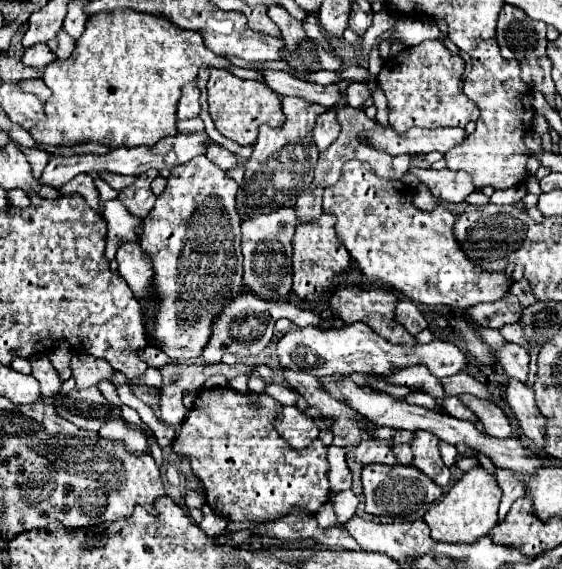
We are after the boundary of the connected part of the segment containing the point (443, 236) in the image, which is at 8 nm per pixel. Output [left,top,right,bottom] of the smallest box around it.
[323,160,513,308]

